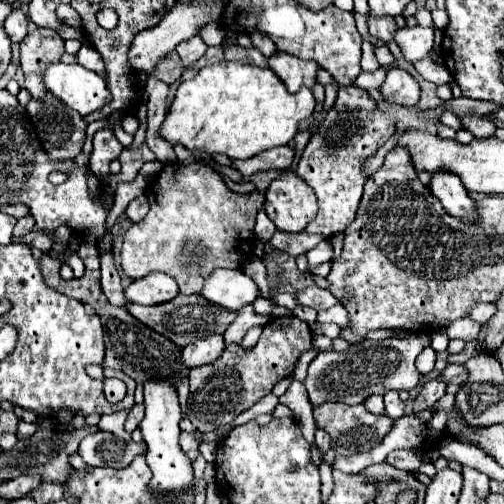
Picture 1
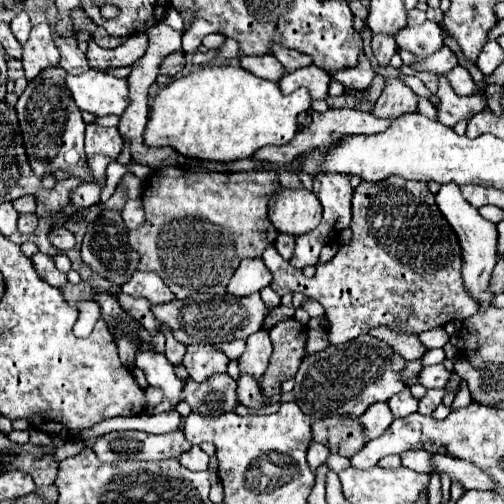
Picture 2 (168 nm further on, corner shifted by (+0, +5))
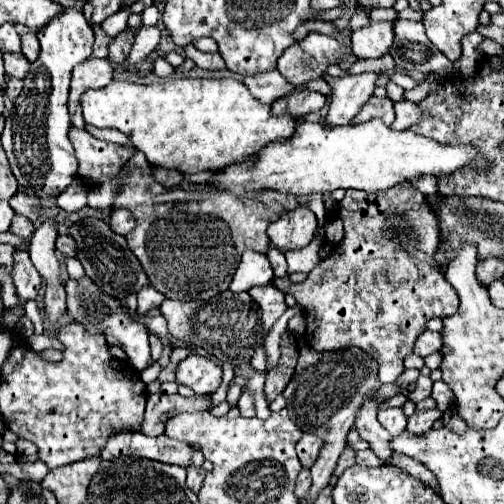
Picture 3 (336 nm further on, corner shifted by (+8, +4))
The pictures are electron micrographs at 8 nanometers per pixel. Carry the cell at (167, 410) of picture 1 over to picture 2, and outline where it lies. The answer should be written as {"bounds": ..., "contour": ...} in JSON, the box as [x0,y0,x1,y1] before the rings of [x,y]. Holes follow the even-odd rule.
{"bounds":[136,352,184,410],"contour":[[[140,352],[140,356],[136,356],[136,368],[144,370],[148,384],[162,390],[162,398],[172,402],[170,410],[176,410],[182,402],[184,382],[176,376],[174,366],[166,360],[166,356],[160,356],[158,352]]]}

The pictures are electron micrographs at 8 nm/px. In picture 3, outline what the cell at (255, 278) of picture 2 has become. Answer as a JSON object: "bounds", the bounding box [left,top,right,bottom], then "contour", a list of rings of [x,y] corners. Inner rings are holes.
{"bounds":[230,249,274,293],"contour":[[[248,249],[242,253],[240,265],[238,265],[234,279],[230,283],[230,291],[232,293],[248,291],[254,285],[268,285],[272,279],[274,279],[274,273],[272,273],[266,253]]]}

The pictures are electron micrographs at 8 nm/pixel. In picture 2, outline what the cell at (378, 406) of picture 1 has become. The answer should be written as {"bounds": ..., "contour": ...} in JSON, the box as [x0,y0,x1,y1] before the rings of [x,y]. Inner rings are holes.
{"bounds":[360,402,394,440],"contour":[[[386,402],[372,404],[360,418],[364,422],[364,430],[366,430],[368,440],[380,436],[388,428],[388,424],[392,424],[392,420],[394,420],[394,416],[392,416]]]}

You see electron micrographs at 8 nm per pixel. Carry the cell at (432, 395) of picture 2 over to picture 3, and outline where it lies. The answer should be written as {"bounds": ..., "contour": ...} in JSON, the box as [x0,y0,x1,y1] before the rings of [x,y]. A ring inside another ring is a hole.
{"bounds":[406,409,442,437],"contour":[[[430,409],[430,411],[414,413],[414,415],[408,419],[408,427],[406,427],[406,431],[408,431],[410,435],[414,435],[414,437],[426,435],[426,433],[432,429],[434,421],[440,419],[440,415],[442,415],[442,413],[440,413],[438,409]]]}

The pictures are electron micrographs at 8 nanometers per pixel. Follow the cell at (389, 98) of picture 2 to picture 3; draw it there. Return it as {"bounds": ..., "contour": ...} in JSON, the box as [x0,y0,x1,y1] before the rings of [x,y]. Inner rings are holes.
{"bounds":[354,97,394,125],"contour":[[[370,97],[366,105],[360,109],[360,113],[354,117],[354,123],[366,123],[374,117],[380,117],[386,125],[392,125],[394,121],[394,103],[390,99]]]}

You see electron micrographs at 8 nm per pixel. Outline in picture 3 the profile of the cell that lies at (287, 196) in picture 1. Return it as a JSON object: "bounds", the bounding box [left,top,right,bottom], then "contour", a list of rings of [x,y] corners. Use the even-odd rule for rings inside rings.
{"bounds":[268,207,316,253],"contour":[[[298,207],[286,213],[268,227],[270,243],[282,253],[306,247],[316,235],[316,215],[308,207]]]}

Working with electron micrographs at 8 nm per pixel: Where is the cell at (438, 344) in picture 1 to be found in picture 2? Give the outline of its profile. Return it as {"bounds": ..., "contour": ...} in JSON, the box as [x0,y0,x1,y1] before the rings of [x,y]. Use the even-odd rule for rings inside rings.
{"bounds":[421,348,446,365],"contour":[[[442,348],[427,350],[426,353],[421,358],[422,365],[436,365],[442,363],[446,358],[445,352]]]}

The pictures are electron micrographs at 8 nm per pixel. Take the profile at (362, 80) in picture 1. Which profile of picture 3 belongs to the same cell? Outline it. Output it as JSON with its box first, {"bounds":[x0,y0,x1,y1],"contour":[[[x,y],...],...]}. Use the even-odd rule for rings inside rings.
{"bounds":[278,33,344,85],"contour":[[[308,33],[302,41],[296,41],[278,59],[278,71],[292,83],[302,85],[310,79],[322,77],[328,63],[342,61],[344,47],[328,35]]]}

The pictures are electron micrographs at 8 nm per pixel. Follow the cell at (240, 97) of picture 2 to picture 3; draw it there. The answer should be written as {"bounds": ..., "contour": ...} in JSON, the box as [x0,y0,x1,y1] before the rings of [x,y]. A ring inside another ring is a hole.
{"bounds":[82,79,296,173],"contour":[[[114,79],[102,89],[88,89],[82,97],[84,121],[94,127],[114,127],[122,131],[136,151],[142,151],[150,165],[176,169],[180,173],[218,171],[244,161],[256,149],[276,139],[288,139],[296,121],[288,115],[268,117],[268,105],[254,99],[248,87],[236,79],[168,79],[156,83],[130,83]]]}

